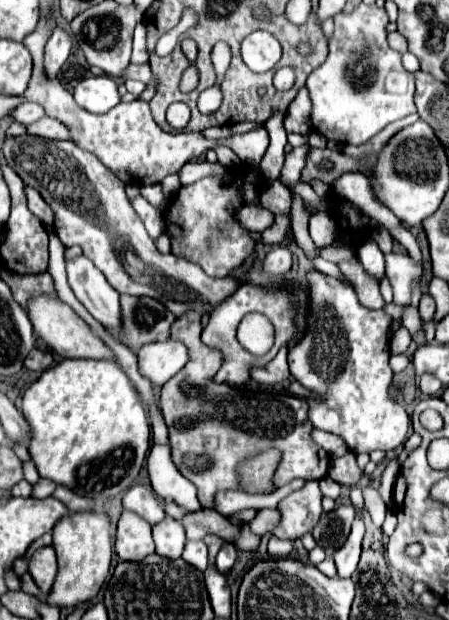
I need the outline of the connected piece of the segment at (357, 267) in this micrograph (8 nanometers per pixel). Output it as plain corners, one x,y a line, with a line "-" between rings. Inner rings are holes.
354,255
352,259
340,261
338,269
348,277
348,281
354,285
354,291
360,299
360,303
368,309
384,309
384,299
380,295
380,281
372,277
364,267
362,261

